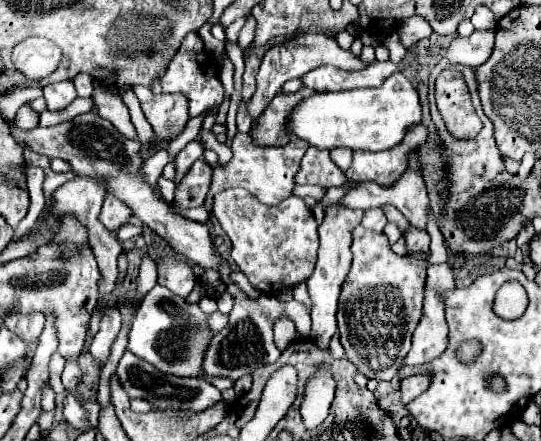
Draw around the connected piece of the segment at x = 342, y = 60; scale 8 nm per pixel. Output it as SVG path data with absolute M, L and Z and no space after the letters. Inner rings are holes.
M301 34L301 36L295 36L291 40L285 40L283 44L275 44L263 56L263 62L261 62L261 68L259 68L259 74L257 74L257 92L255 92L253 100L247 104L249 114L253 118L257 118L263 112L263 106L267 106L267 102L271 102L271 98L281 90L281 86L287 80L301 78L303 74L307 74L307 72L311 72L319 66L325 66L325 64L331 64L339 70L349 70L349 72L359 72L359 70L367 68L367 64L361 62L361 58L353 56L349 50L341 50L333 36Z

